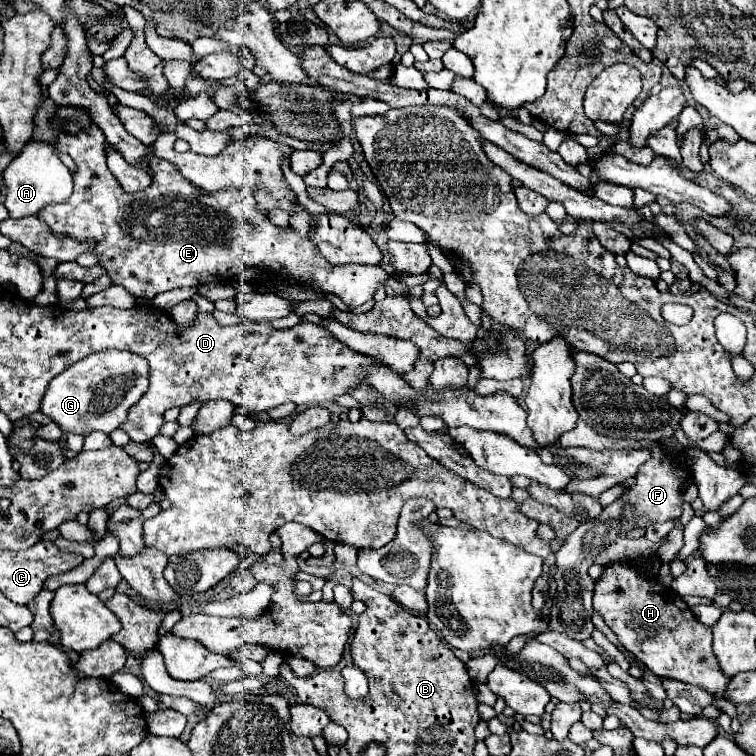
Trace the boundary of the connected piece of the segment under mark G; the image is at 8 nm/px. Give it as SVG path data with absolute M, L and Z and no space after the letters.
M102 350L58 374L40 402L40 412L50 416L62 432L86 436L94 430L110 434L126 420L128 408L138 402L138 398L146 392L146 386L148 362L142 356L126 350Z

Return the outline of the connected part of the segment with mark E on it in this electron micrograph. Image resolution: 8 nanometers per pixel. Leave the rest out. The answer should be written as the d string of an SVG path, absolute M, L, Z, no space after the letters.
M90 126L90 130L82 130L82 134L76 136L60 134L56 140L56 148L60 152L68 152L76 164L76 170L72 172L74 192L70 200L66 200L64 204L46 206L46 210L42 210L38 218L42 218L58 234L70 234L72 238L78 240L94 238L98 242L96 252L102 256L100 266L108 270L114 284L124 286L136 298L142 296L152 300L154 296L174 288L219 282L230 283L230 279L235 278L243 266L264 266L266 274L260 278L262 284L290 284L290 282L312 284L330 294L340 296L344 304L358 308L366 304L374 296L374 292L380 286L384 286L386 280L392 276L397 278L395 274L387 273L380 266L360 266L360 264L334 266L326 262L322 254L316 254L318 250L308 238L302 240L294 230L282 232L268 220L268 216L256 212L254 188L240 188L240 190L230 188L208 196L202 194L196 186L190 186L190 182L186 182L182 174L178 174L176 166L162 158L152 158L150 162L150 168L154 170L150 188L146 188L142 194L126 194L106 166L104 134L98 126Z

